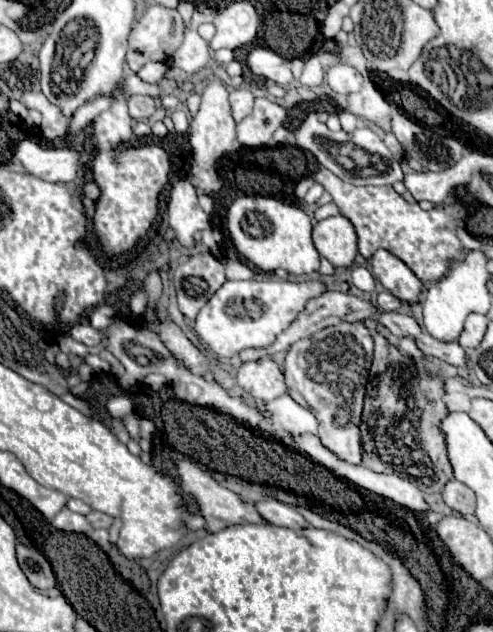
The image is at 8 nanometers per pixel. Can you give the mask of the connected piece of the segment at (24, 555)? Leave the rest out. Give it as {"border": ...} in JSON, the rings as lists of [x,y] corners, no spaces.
{"border":[[[24,544],[16,546],[16,556],[22,572],[30,580],[30,584],[38,590],[48,590],[56,586],[56,576],[52,572],[50,562],[34,548],[28,548]]]}

